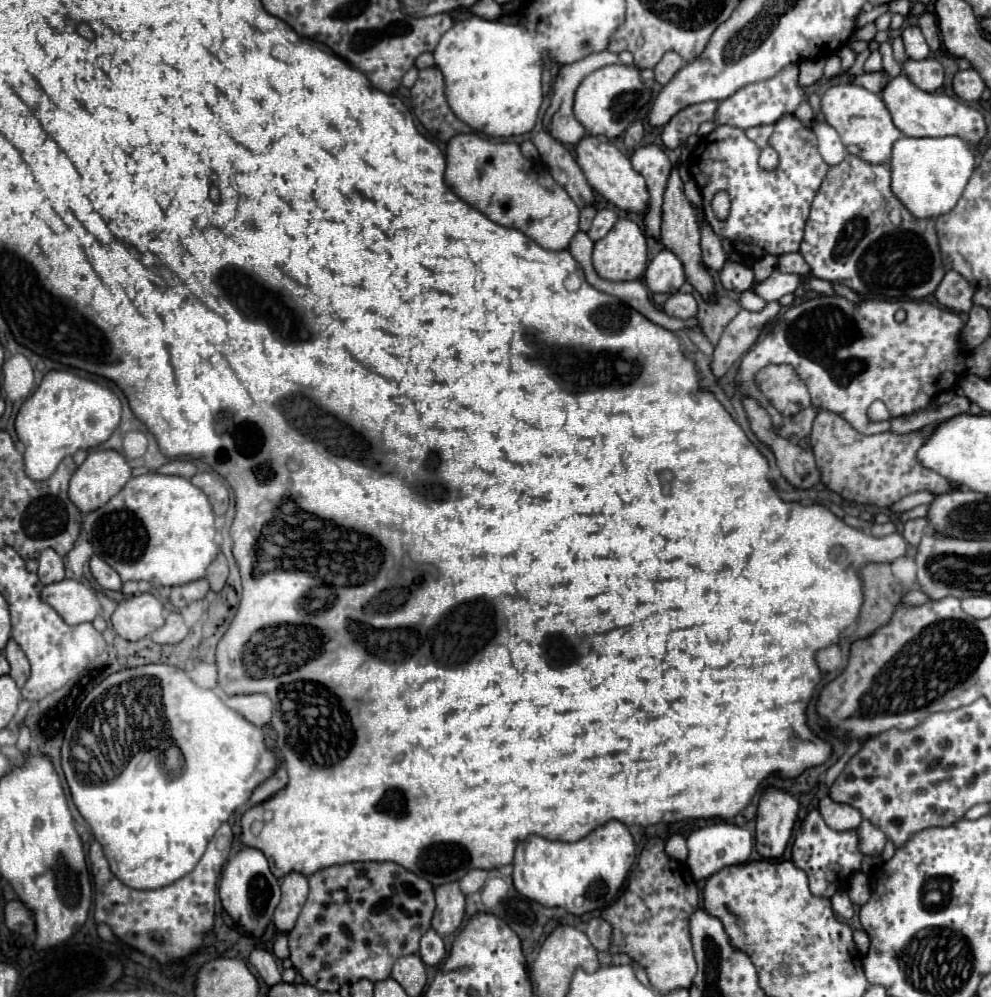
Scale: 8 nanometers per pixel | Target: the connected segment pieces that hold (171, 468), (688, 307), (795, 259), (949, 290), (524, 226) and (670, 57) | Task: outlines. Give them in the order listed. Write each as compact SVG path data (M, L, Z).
M173 460L173 462L163 464L157 472L159 474L175 474L181 478L191 478L197 472L197 468L189 460Z
M681 292L671 294L663 304L665 314L669 314L673 318L681 318L681 320L695 316L695 310L697 310L695 298L691 294L681 294Z
M795 252L795 254L781 254L777 270L791 272L791 274L801 274L801 276L809 274L809 266L805 264L805 260L803 260L803 256L799 252Z
M949 270L945 274L945 278L941 280L939 288L934 293L937 302L953 312L959 312L959 314L969 314L971 310L971 296L973 296L975 288L957 272Z
M457 134L445 148L445 184L489 220L517 228L547 250L567 250L579 232L579 210L545 168L527 160L515 142L491 142L477 134Z
M667 52L663 58L661 58L661 62L655 66L655 80L661 84L661 86L665 86L677 72L679 72L679 68L683 66L685 62L683 62L683 58L677 54L677 52Z

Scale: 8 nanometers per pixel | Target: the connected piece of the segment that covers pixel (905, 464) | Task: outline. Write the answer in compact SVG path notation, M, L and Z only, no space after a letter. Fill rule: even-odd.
M819 410L809 438L821 472L821 482L851 502L885 508L913 492L929 490L933 494L945 494L955 490L945 476L931 472L917 460L917 450L929 440L929 432L895 434L889 430L867 436L859 434L843 416Z

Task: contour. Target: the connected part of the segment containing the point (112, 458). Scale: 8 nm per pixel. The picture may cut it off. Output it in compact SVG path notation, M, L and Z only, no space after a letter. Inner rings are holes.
M93 450L93 452L89 452L87 460L73 474L73 478L69 482L69 498L73 500L73 504L77 504L77 508L83 514L97 510L97 508L101 508L101 504L107 504L117 492L121 492L121 488L131 480L131 476L133 476L131 472L133 470L123 454L119 454L115 450Z

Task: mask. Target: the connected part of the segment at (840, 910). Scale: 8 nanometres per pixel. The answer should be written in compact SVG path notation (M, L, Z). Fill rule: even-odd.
M837 892L837 894L831 898L831 904L833 904L835 914L841 916L841 918L845 918L845 920L851 918L853 912L855 912L855 908L853 908L853 904L851 904L847 892Z

